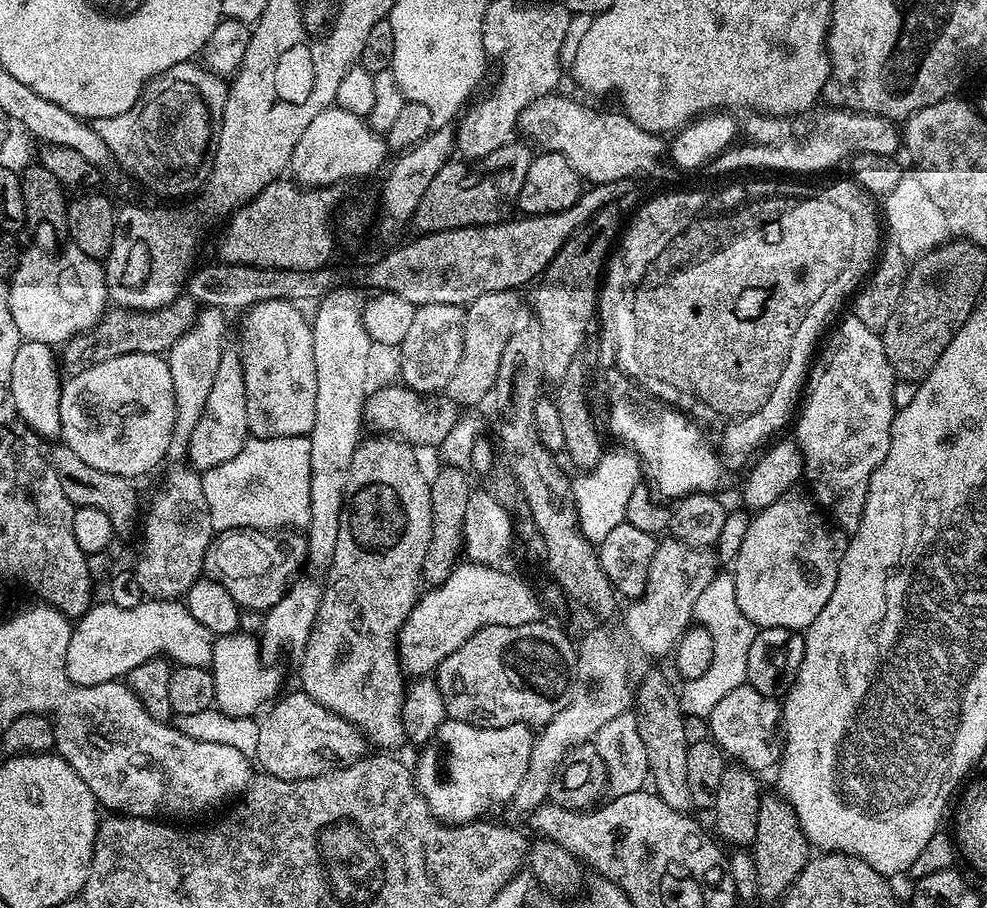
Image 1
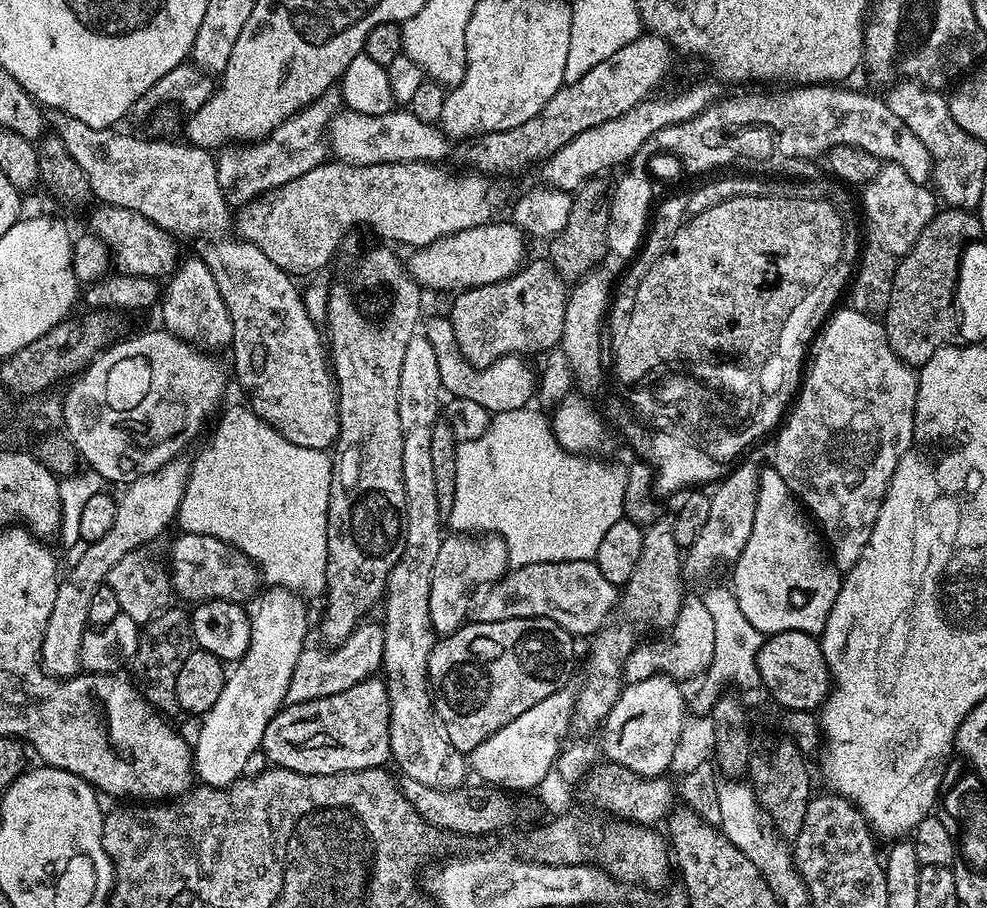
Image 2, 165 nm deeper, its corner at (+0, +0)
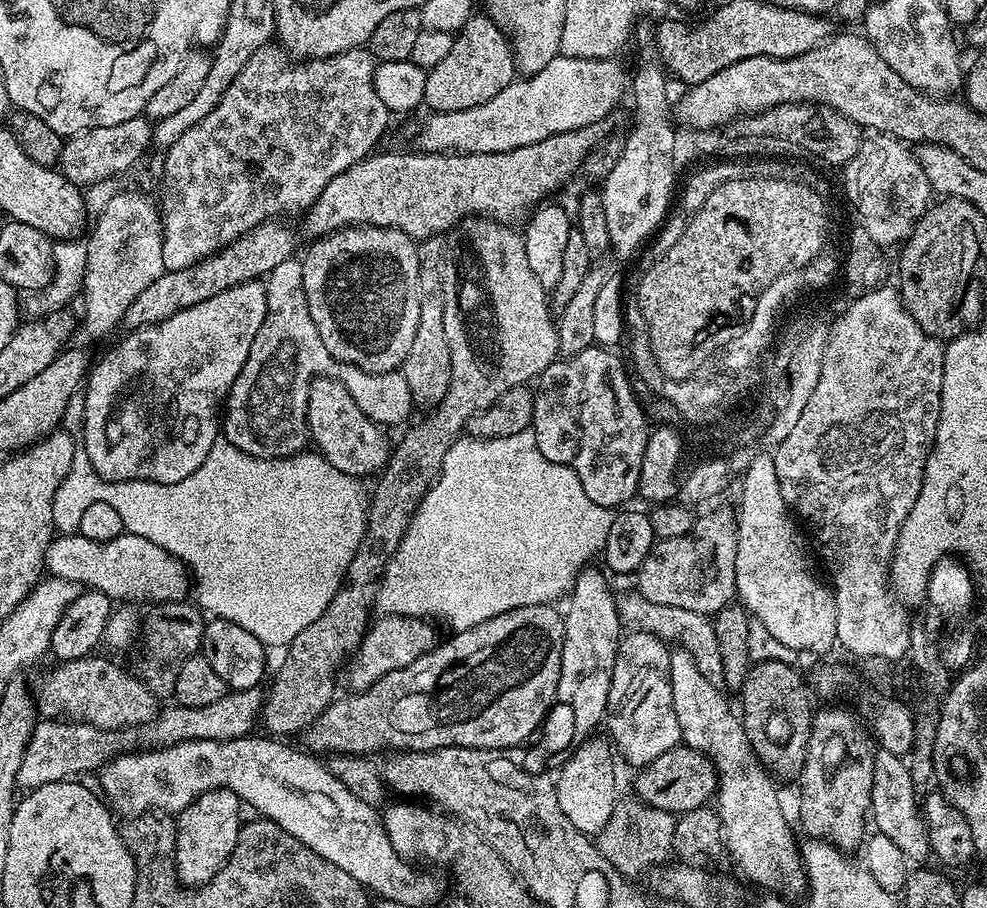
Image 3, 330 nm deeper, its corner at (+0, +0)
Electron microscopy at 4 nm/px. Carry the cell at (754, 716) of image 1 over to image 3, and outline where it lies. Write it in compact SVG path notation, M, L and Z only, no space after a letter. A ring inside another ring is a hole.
M882 747L875 749L876 757L874 758L874 782L872 783L872 811L870 813L871 819L876 819L875 831L890 841L894 842L898 849L902 850L902 854L907 857L909 861L920 860L916 862L924 862L930 856L930 847L928 845L928 826L924 821L924 813L922 811L921 801L918 799L918 793L914 786L914 781L910 776L910 770L906 763L905 757L896 756L890 750Z

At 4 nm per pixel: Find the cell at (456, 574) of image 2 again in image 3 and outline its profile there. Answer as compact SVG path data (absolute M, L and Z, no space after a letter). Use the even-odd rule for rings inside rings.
M386 614L382 619L376 620L369 625L366 634L362 637L362 643L349 659L351 662L346 678L353 691L364 691L379 677L384 677L391 670L408 666L436 644L429 621L413 620L403 614Z

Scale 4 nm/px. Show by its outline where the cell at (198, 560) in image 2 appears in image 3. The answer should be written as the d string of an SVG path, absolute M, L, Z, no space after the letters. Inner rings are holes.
M79 532L63 533L53 537L45 556L45 569L54 576L66 578L89 589L106 593L108 597L118 602L137 602L150 600L149 603L168 603L170 601L185 601L187 592L192 588L192 579L187 568L180 559L169 554L164 547L138 535L124 533L110 542L96 542L86 538Z

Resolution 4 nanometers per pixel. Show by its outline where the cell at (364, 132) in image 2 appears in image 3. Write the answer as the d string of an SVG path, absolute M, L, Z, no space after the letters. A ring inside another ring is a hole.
M558 55L533 76L517 78L510 86L506 86L506 90L498 90L498 94L494 94L490 102L482 102L482 106L470 106L470 110L453 112L429 111L416 132L415 147L421 152L505 152L607 119L613 115L611 112L615 110L620 95L626 92L626 74L624 78L624 68L618 61L616 58L595 60Z

